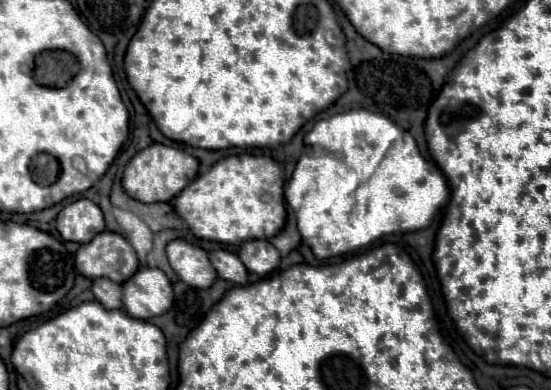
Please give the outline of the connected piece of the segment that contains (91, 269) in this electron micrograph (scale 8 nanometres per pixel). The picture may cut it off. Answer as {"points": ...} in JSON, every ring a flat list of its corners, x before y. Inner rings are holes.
{"points":[[105,230,91,242,81,244,75,266,87,278,109,278,123,284,135,274,139,262,133,246,121,234]]}

